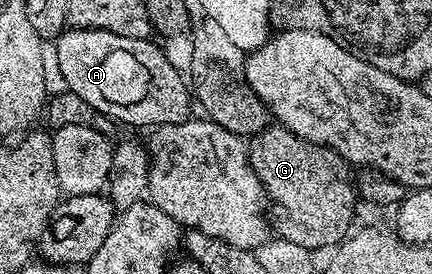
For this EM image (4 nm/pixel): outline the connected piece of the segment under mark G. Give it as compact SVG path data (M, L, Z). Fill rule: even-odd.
M268 125L265 130L250 136L247 156L253 173L257 173L269 200L269 223L278 238L304 246L315 253L318 252L318 247L331 249L348 237L352 230L351 222L355 219L357 187L353 182L353 175L351 179L352 168L332 147L321 147L308 139L302 139L288 127Z

